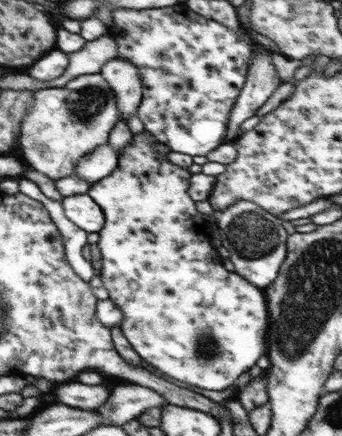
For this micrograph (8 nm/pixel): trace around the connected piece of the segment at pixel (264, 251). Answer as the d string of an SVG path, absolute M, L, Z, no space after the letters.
M240 200L225 210L214 211L213 215L218 223L221 244L228 250L228 258L235 267L234 274L259 288L268 287L277 278L287 254L289 235L281 219L250 200Z

